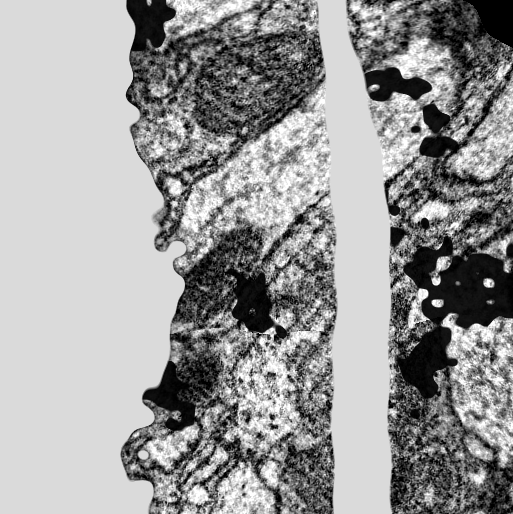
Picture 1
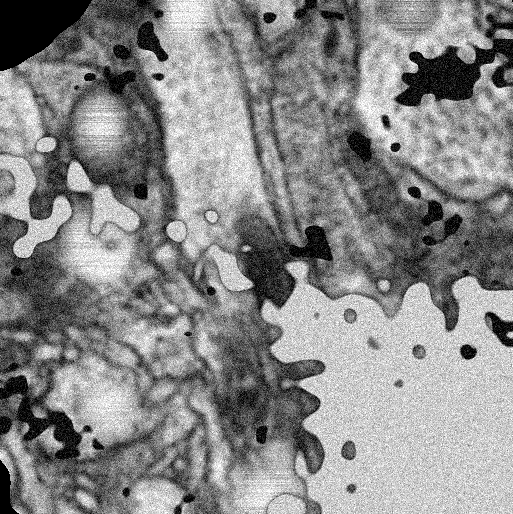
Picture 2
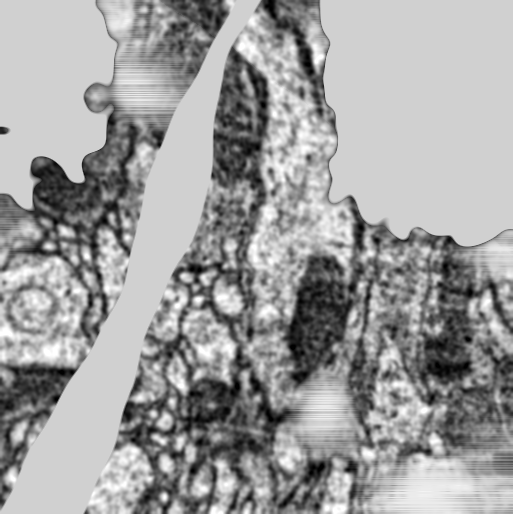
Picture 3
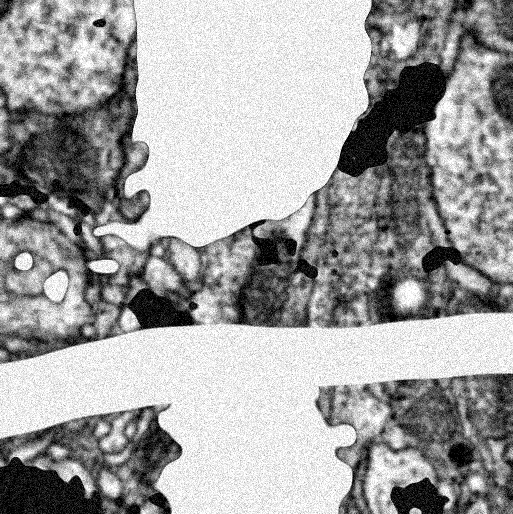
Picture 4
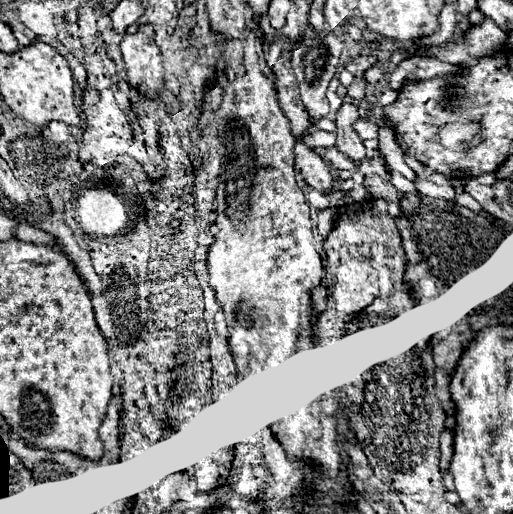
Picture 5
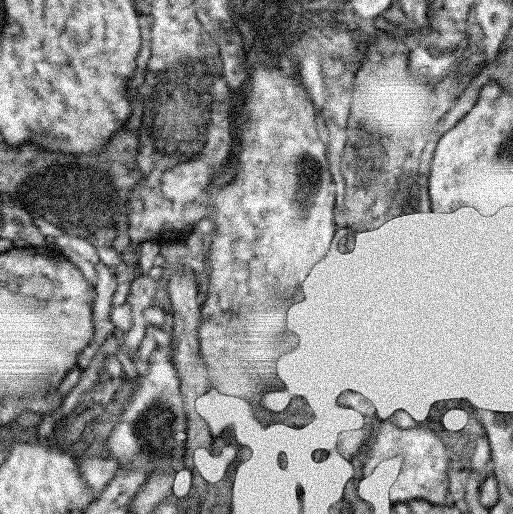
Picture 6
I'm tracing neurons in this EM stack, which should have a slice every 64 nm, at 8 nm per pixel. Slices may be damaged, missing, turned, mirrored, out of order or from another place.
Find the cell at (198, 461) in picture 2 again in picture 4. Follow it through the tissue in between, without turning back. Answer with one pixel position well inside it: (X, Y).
(115, 443)

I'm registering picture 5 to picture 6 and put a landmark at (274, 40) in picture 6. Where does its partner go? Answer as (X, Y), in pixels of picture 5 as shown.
(314, 476)

